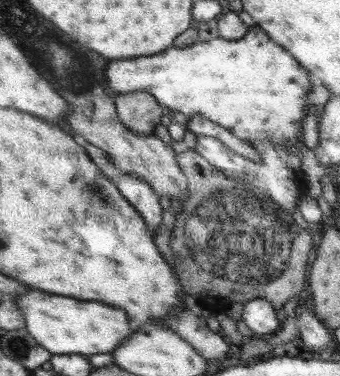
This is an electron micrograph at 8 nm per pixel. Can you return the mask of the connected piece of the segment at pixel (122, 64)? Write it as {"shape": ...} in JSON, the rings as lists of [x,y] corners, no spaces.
{"shape":[[[259,25],[251,26],[242,39],[229,40],[217,37],[212,41],[198,42],[192,46],[171,47],[147,57],[113,60],[105,69],[108,85],[115,93],[145,91],[162,108],[179,111],[188,118],[191,115],[209,117],[215,125],[231,131],[239,139],[253,143],[271,139],[271,143],[283,149],[295,149],[295,141],[302,139],[303,121],[309,115],[309,72],[281,45],[274,43]]]}

